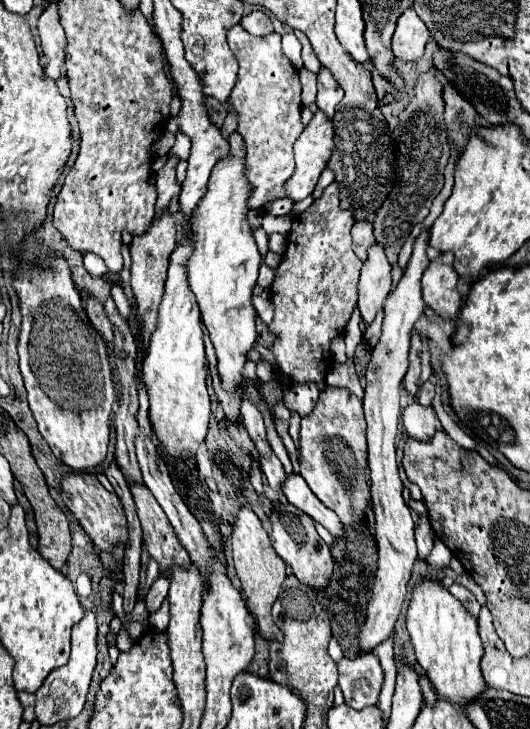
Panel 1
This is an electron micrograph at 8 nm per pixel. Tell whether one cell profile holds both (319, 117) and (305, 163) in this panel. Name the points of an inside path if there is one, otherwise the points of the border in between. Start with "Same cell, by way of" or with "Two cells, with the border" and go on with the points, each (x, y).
Same cell, by way of (314, 135), (321, 146)

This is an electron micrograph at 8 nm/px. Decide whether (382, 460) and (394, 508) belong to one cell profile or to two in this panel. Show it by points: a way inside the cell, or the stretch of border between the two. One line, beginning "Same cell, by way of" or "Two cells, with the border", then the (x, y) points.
Same cell, by way of (388, 466)

